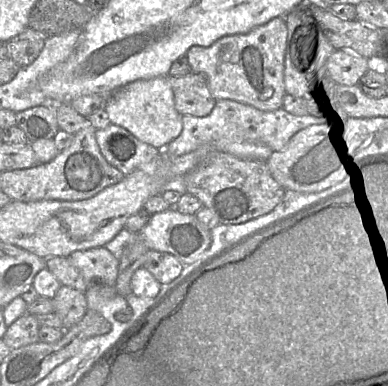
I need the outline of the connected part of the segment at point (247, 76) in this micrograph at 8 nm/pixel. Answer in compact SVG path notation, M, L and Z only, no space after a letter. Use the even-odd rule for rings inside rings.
M276 17L267 23L242 34L223 36L209 47L193 46L185 57L192 73L206 78L215 100L233 100L262 111L282 108L285 96L284 60L288 29L284 17Z

